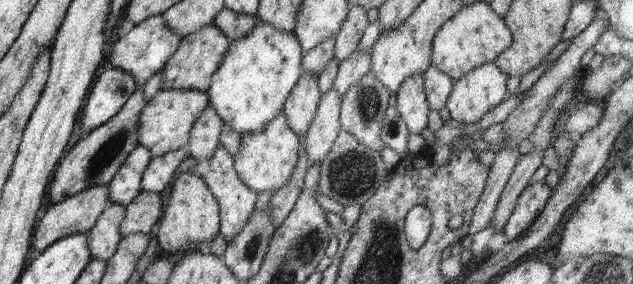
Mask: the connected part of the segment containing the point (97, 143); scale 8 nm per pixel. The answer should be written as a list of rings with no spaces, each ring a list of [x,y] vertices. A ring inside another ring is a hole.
[[[161,71],[153,75],[142,87],[137,87],[130,99],[124,104],[124,107],[112,119],[109,119],[105,125],[91,131],[85,139],[81,139],[64,155],[64,159],[60,161],[48,189],[50,203],[63,202],[66,198],[72,197],[81,191],[94,186],[106,186],[112,181],[124,160],[138,145],[137,127],[139,126],[141,111],[160,89],[162,89]]]

